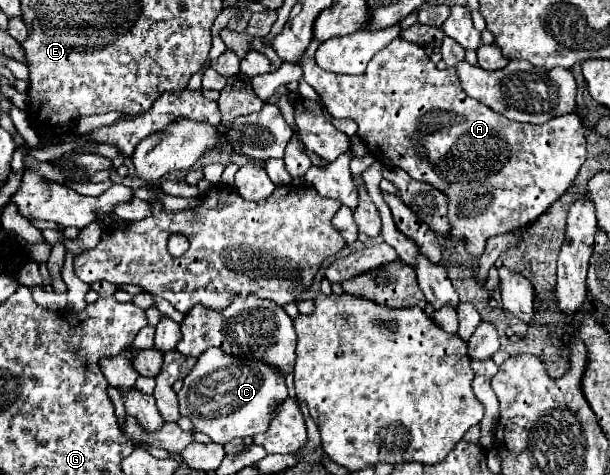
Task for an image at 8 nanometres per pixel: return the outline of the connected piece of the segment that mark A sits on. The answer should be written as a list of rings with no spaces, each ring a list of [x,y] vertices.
[[[396,38],[390,46],[382,48],[360,76],[326,72],[306,54],[298,58],[298,66],[302,68],[304,80],[320,94],[326,110],[334,118],[352,118],[358,124],[358,136],[378,162],[402,168],[414,180],[432,184],[446,194],[450,234],[464,238],[466,250],[472,258],[482,256],[488,238],[520,230],[536,222],[568,190],[586,160],[584,126],[574,112],[538,126],[510,122],[502,114],[470,98],[460,86],[456,68],[436,68],[422,46],[406,40]]]

